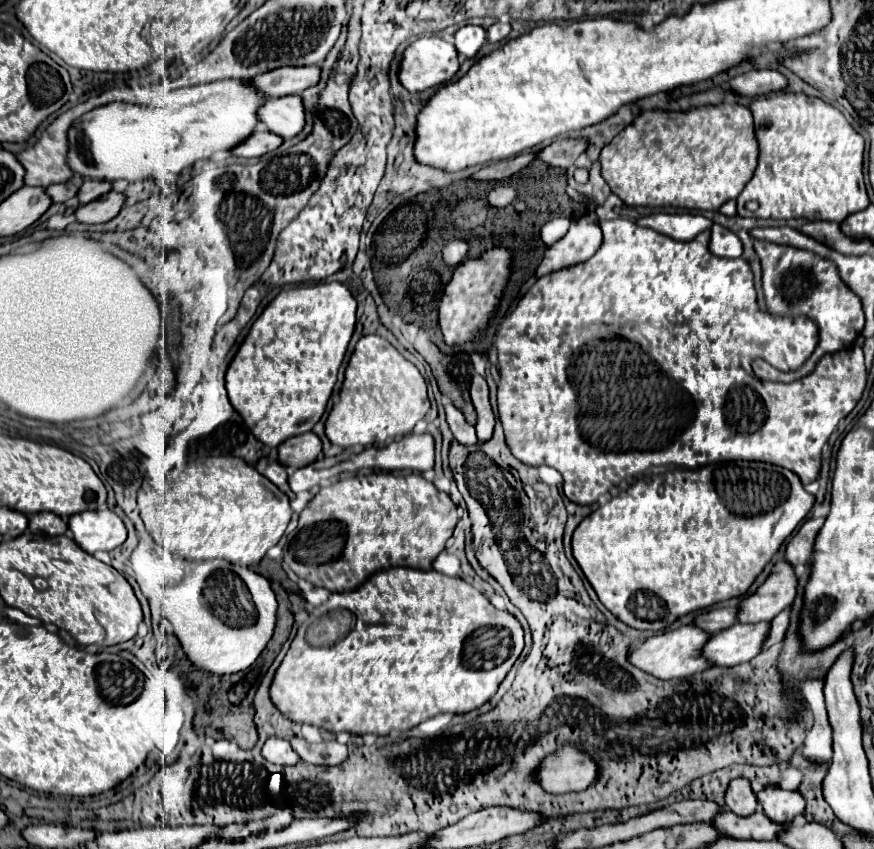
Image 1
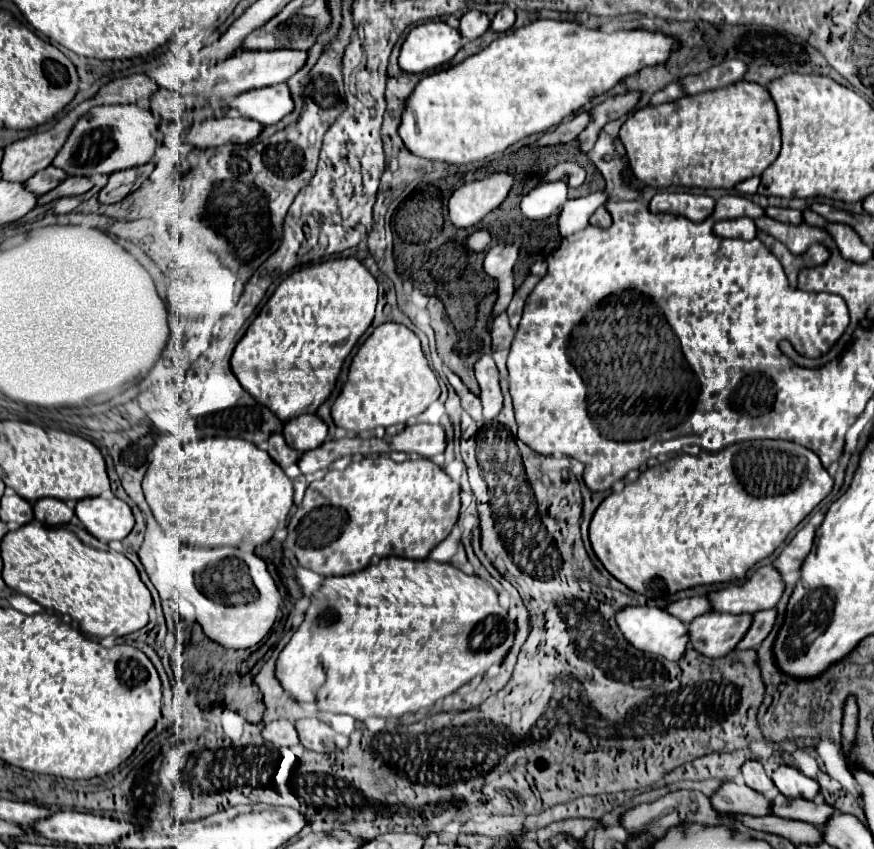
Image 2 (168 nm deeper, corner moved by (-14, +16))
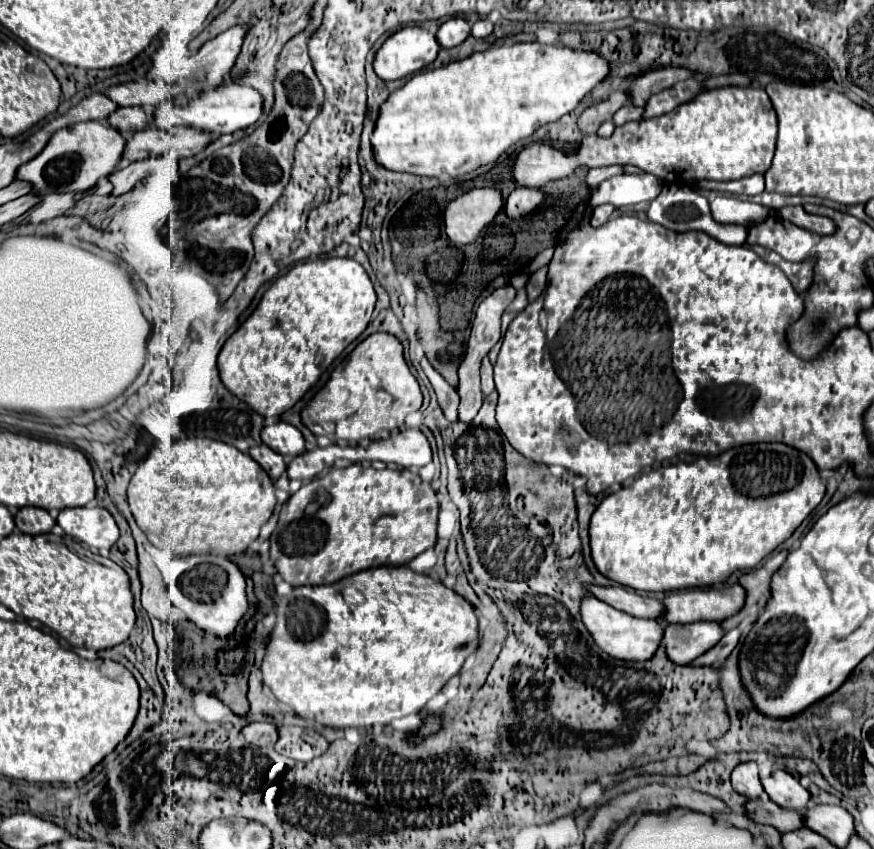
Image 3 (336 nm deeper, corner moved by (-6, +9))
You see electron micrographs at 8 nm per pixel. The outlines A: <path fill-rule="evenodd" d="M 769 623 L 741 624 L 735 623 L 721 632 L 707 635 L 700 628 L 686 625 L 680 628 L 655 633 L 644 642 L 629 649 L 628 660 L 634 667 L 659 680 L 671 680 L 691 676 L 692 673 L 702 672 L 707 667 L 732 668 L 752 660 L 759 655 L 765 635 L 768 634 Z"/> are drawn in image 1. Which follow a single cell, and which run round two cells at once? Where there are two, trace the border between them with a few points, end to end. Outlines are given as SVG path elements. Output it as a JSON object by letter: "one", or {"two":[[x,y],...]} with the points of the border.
{"A":{"two":[[709,635],[698,653],[711,664]]}}

